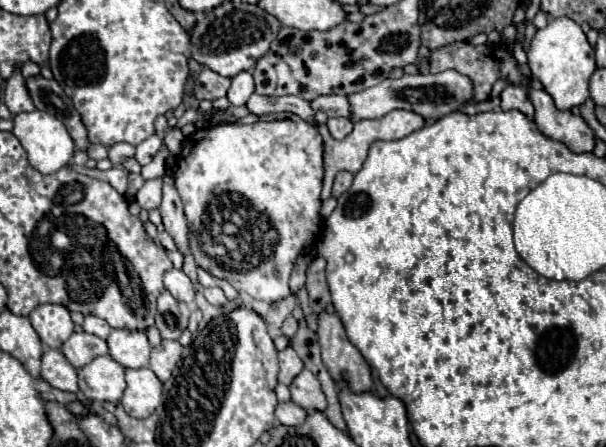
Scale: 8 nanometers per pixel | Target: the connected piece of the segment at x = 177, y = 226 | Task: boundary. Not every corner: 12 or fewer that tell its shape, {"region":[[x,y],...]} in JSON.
{"region":[[170,174],[164,176],[160,204],[166,232],[176,248],[188,252],[188,228],[182,200]]}

